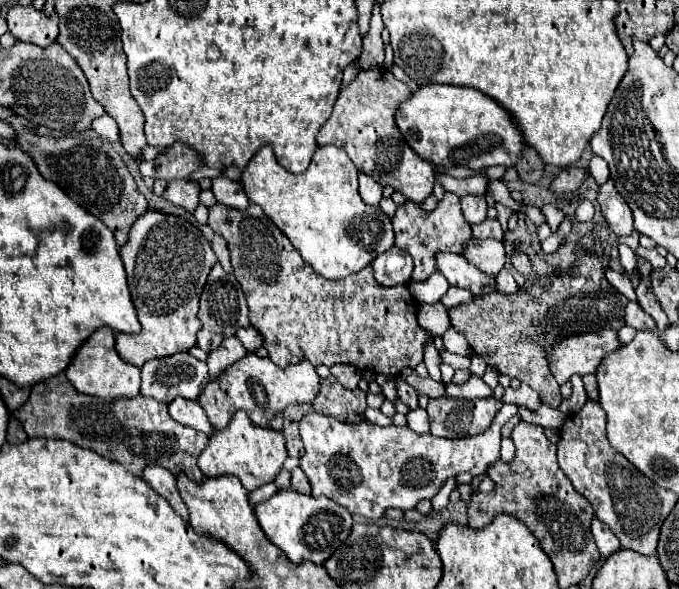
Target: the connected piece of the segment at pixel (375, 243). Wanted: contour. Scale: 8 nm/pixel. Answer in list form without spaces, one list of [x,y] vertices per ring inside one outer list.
[[[264,145],[244,167],[240,185],[248,201],[260,205],[262,211],[270,217],[270,221],[292,241],[294,249],[306,259],[306,263],[310,263],[326,279],[344,279],[360,271],[362,267],[370,265],[376,255],[394,247],[394,231],[390,219],[382,215],[380,207],[370,207],[360,199],[358,171],[350,161],[350,157],[334,145],[318,147],[310,167],[306,169],[306,173],[300,175],[288,173],[282,165],[278,165],[274,151]]]

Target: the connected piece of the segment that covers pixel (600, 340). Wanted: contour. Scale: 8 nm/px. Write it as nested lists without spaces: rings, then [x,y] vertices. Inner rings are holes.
[[[612,329],[562,337],[546,349],[550,371],[558,385],[568,381],[572,375],[594,373],[606,353],[620,347],[620,341]]]

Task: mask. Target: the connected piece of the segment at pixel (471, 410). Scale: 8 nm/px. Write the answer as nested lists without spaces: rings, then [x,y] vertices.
[[[452,397],[430,399],[426,411],[430,415],[430,433],[434,437],[466,437],[486,431],[502,407],[502,401],[494,397],[460,401]]]

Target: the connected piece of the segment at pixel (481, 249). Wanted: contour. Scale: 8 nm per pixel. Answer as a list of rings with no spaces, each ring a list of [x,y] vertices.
[[[472,239],[464,249],[464,257],[480,271],[492,277],[496,277],[506,265],[504,245],[502,241],[496,241],[496,239],[484,239],[484,241]]]

